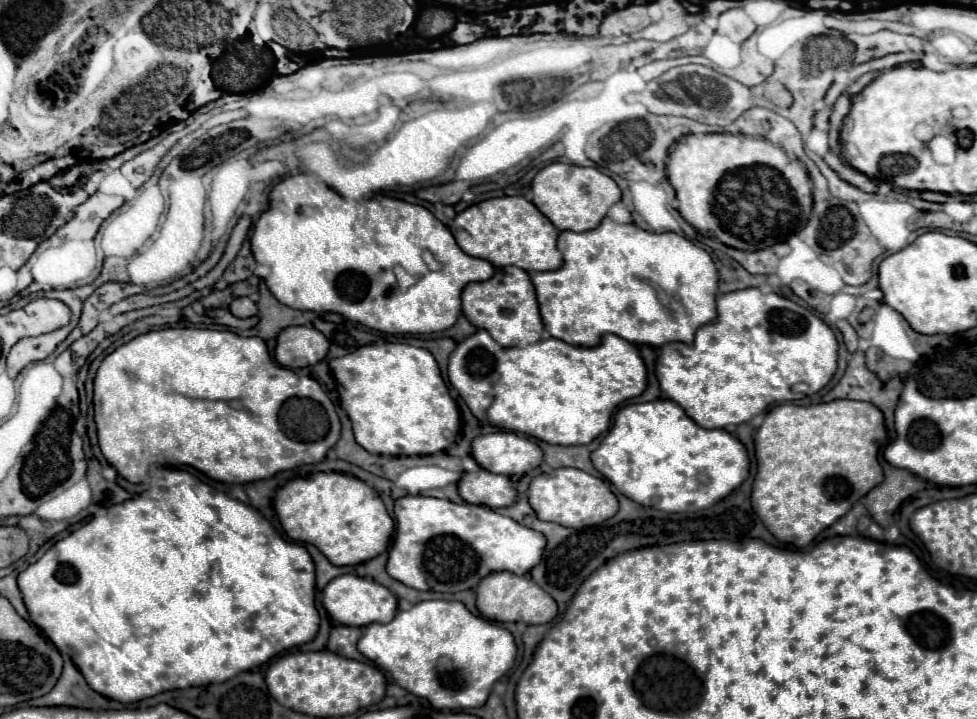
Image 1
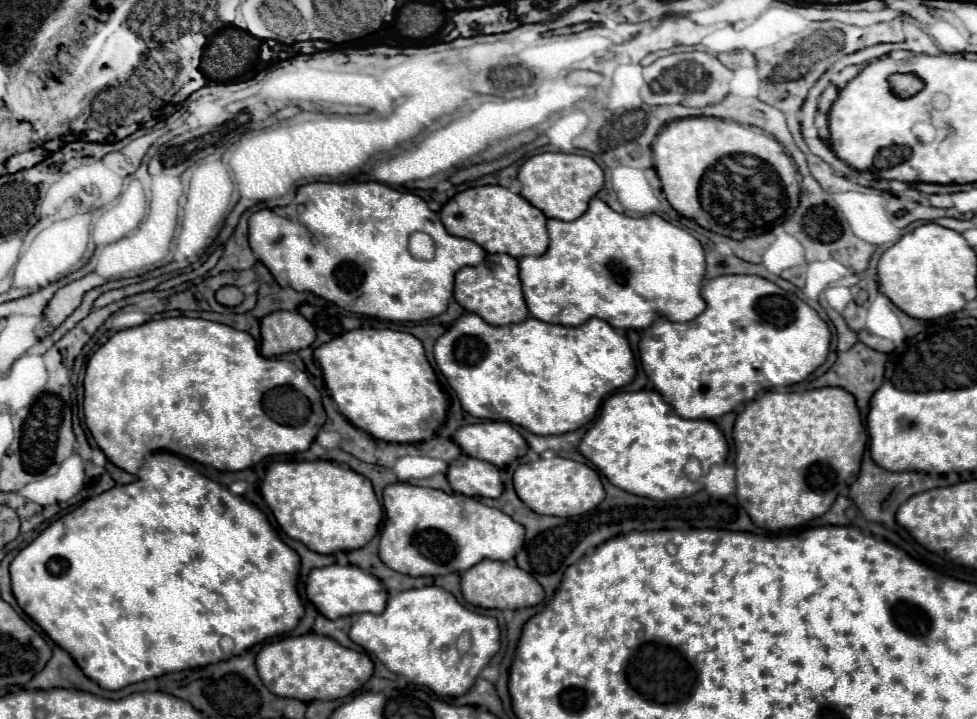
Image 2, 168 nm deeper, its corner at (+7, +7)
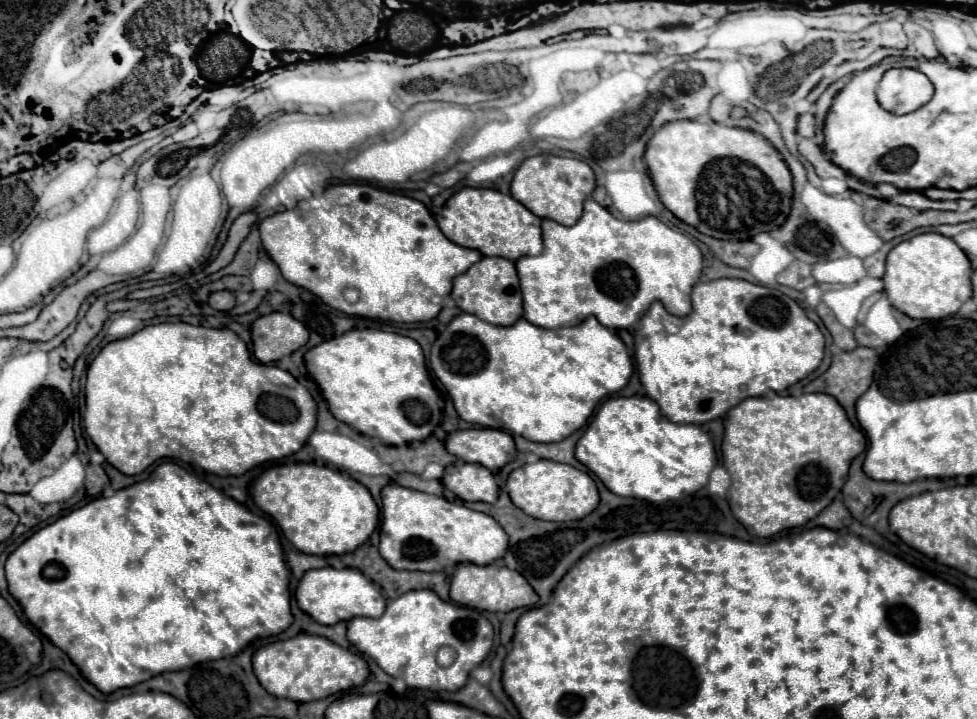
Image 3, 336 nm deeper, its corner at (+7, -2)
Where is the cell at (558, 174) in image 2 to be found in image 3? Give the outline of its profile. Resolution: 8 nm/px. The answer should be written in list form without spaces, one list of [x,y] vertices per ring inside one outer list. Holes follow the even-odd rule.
[[[538,154],[526,158],[520,164],[520,168],[512,178],[510,194],[536,216],[550,218],[564,226],[572,226],[582,216],[582,204],[592,194],[594,186],[596,186],[594,172],[586,162],[566,156]]]

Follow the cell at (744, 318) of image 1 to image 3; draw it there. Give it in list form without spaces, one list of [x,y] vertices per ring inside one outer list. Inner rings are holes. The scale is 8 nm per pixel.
[[[720,278],[720,280],[710,280],[710,282],[698,282],[692,288],[692,312],[684,318],[672,316],[666,312],[666,308],[660,302],[652,302],[650,308],[646,310],[646,314],[642,314],[638,328],[634,330],[634,346],[636,346],[636,366],[638,366],[638,376],[640,382],[646,390],[646,394],[658,402],[658,406],[662,408],[662,414],[670,420],[670,422],[678,422],[678,424],[704,424],[716,418],[722,418],[730,408],[738,406],[742,400],[750,398],[750,396],[764,396],[768,390],[774,392],[782,392],[788,386],[792,386],[794,382],[806,378],[810,372],[814,372],[824,356],[824,336],[818,330],[818,326],[804,314],[804,310],[786,294],[782,294],[776,288],[766,288],[766,286],[758,286],[758,284],[750,284],[746,280],[736,280],[736,278]]]

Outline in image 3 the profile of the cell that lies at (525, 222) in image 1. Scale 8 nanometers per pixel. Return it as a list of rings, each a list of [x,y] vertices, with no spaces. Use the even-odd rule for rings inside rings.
[[[462,188],[458,190],[436,216],[440,230],[458,246],[474,248],[484,256],[502,256],[518,260],[522,256],[536,256],[542,252],[540,218],[524,208],[510,194],[492,188]]]

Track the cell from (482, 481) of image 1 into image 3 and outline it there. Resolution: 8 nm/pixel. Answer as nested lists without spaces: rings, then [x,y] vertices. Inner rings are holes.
[[[456,462],[446,466],[442,484],[466,502],[480,500],[492,504],[498,498],[498,486],[494,482],[492,472],[488,468],[482,468],[480,464]]]

